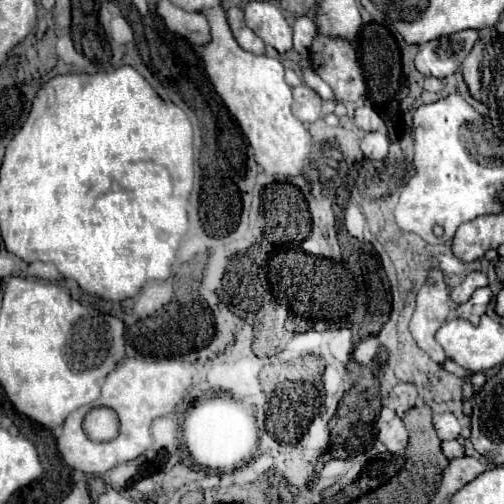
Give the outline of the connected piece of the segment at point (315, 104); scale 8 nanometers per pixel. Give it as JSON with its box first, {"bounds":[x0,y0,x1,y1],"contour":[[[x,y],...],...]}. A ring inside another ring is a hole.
{"bounds":[293,84,321,124],"contour":[[[301,84],[293,88],[293,114],[303,124],[311,124],[321,118],[321,96],[309,86]]]}

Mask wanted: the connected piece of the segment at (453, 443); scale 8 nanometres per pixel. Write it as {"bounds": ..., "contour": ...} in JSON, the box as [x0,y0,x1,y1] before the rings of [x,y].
{"bounds":[441,440,463,460],"contour":[[[449,440],[449,442],[441,442],[441,450],[443,454],[453,460],[453,458],[459,458],[463,456],[463,446],[459,444],[459,440]]]}

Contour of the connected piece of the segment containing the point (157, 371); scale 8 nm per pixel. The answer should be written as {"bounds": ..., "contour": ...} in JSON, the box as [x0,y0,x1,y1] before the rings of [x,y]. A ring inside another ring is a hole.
{"bounds":[57,358,195,474],"contour":[[[129,358],[121,362],[105,380],[101,396],[75,412],[71,412],[63,424],[61,436],[57,440],[59,452],[63,460],[83,472],[83,474],[105,474],[117,464],[139,458],[151,444],[151,422],[159,416],[167,416],[175,410],[177,402],[183,398],[185,390],[191,386],[195,366],[191,362],[183,362],[177,358]],[[95,406],[109,406],[117,412],[121,420],[119,436],[109,442],[93,442],[83,432],[83,416]]]}

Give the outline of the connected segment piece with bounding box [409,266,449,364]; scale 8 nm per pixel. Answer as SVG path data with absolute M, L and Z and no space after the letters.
M429 268L427 284L417 292L417 306L409 324L409 330L421 350L425 350L435 362L443 364L445 352L435 340L435 332L447 320L449 314L449 288L439 268Z

